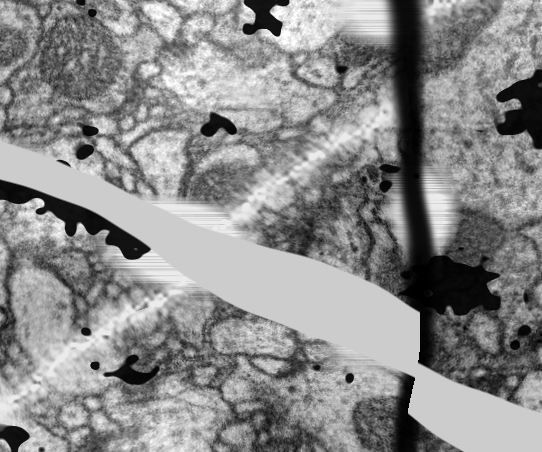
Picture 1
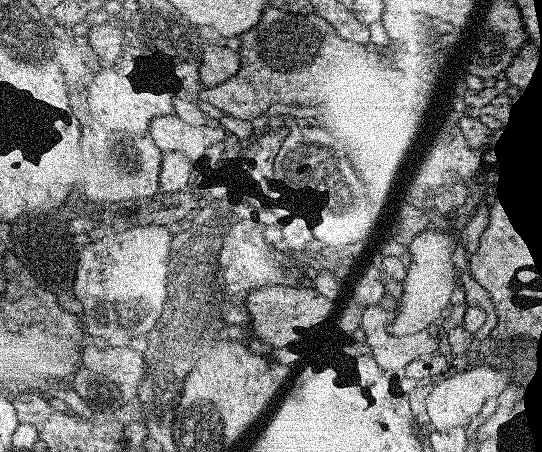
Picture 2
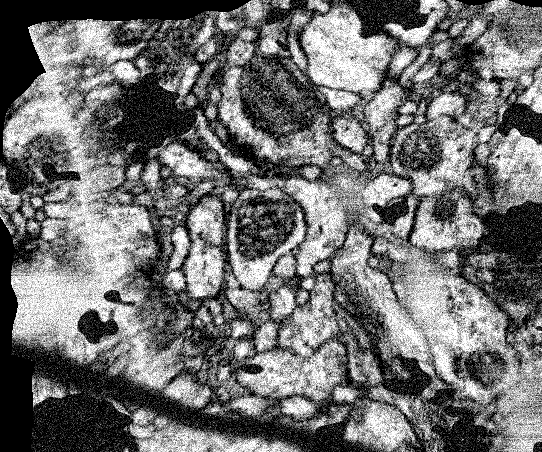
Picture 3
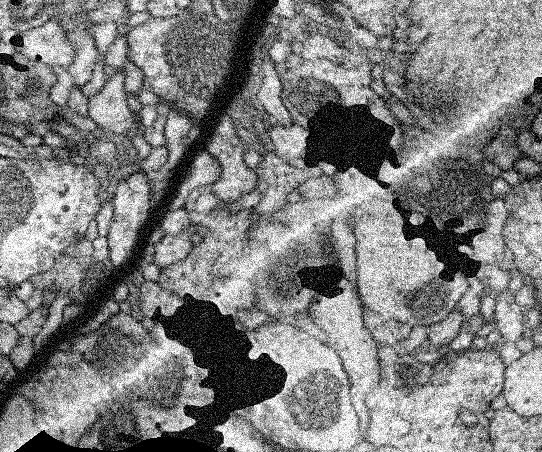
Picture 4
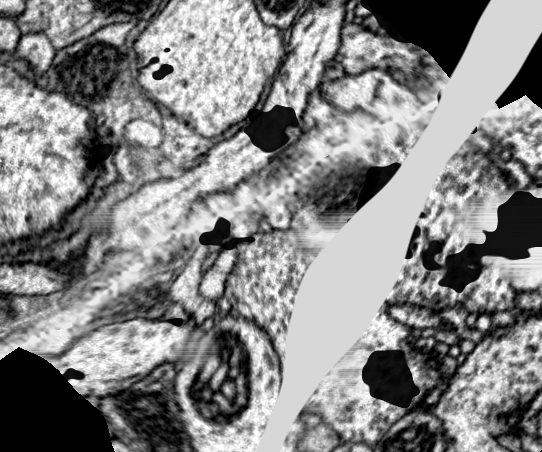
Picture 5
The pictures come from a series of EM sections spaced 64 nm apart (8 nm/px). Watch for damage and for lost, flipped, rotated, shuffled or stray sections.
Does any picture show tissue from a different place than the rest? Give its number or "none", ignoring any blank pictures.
5

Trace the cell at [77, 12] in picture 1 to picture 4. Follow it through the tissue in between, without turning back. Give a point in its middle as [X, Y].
[28, 99]

